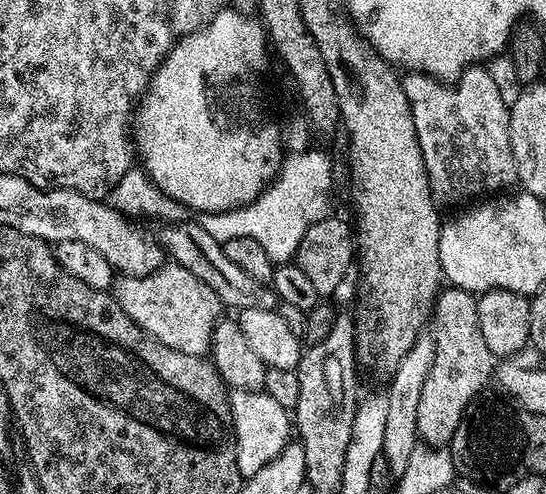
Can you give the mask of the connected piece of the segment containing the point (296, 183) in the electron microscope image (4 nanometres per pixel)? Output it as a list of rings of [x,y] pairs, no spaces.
[[[303,150],[300,154],[288,153],[284,157],[275,181],[264,188],[252,202],[235,210],[222,210],[216,214],[203,214],[199,226],[225,243],[233,236],[249,236],[265,248],[266,254],[276,264],[292,261],[309,228],[317,220],[328,217],[331,206],[331,158],[323,150]]]

